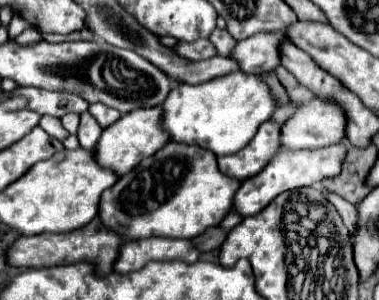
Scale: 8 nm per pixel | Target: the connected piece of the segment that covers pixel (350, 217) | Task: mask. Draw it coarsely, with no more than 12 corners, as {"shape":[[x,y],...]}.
{"shape":[[326,191],[326,199],[336,207],[344,225],[356,229],[356,207],[344,197]]}

